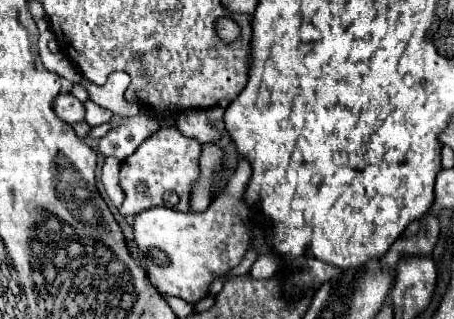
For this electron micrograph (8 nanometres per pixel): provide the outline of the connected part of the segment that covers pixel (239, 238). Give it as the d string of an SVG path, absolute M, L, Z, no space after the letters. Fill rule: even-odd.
M241 159L229 179L229 187L203 213L179 213L171 207L153 207L135 217L135 243L139 253L143 253L143 267L161 293L197 303L207 295L215 279L241 263L253 239L253 225L269 227L267 217L243 201L249 179L251 165L247 159Z

